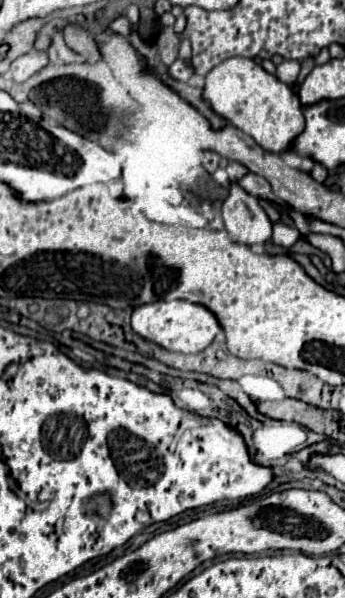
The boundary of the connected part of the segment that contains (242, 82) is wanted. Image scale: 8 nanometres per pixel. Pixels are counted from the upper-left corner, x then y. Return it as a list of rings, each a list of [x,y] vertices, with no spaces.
[[[230,57],[228,61],[222,61],[212,71],[208,71],[204,81],[204,101],[208,101],[222,119],[250,135],[266,151],[282,153],[290,149],[292,139],[304,129],[300,99],[292,91],[292,85],[278,81],[252,59]]]

